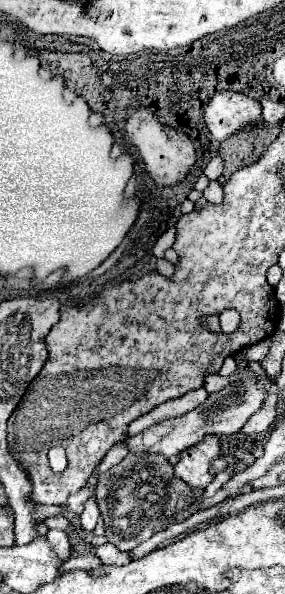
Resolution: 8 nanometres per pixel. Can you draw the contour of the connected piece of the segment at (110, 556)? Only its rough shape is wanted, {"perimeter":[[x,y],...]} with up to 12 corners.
{"perimeter":[[110,544],[96,547],[106,565],[122,566],[132,561],[128,553]]}

